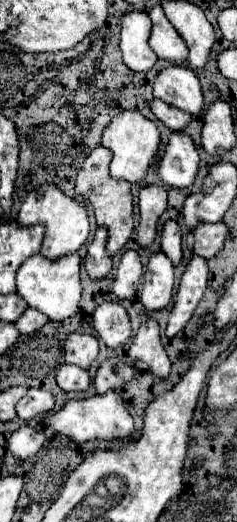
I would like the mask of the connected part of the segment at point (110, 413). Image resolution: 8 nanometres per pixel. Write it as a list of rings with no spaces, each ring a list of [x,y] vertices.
[[[110,392],[104,396],[92,396],[86,400],[70,400],[60,412],[48,414],[44,418],[44,424],[48,428],[54,428],[56,432],[64,434],[76,446],[82,446],[82,444],[88,444],[94,440],[114,442],[114,440],[128,438],[134,432],[134,420],[132,420],[130,412],[126,410],[126,404],[118,392]]]

